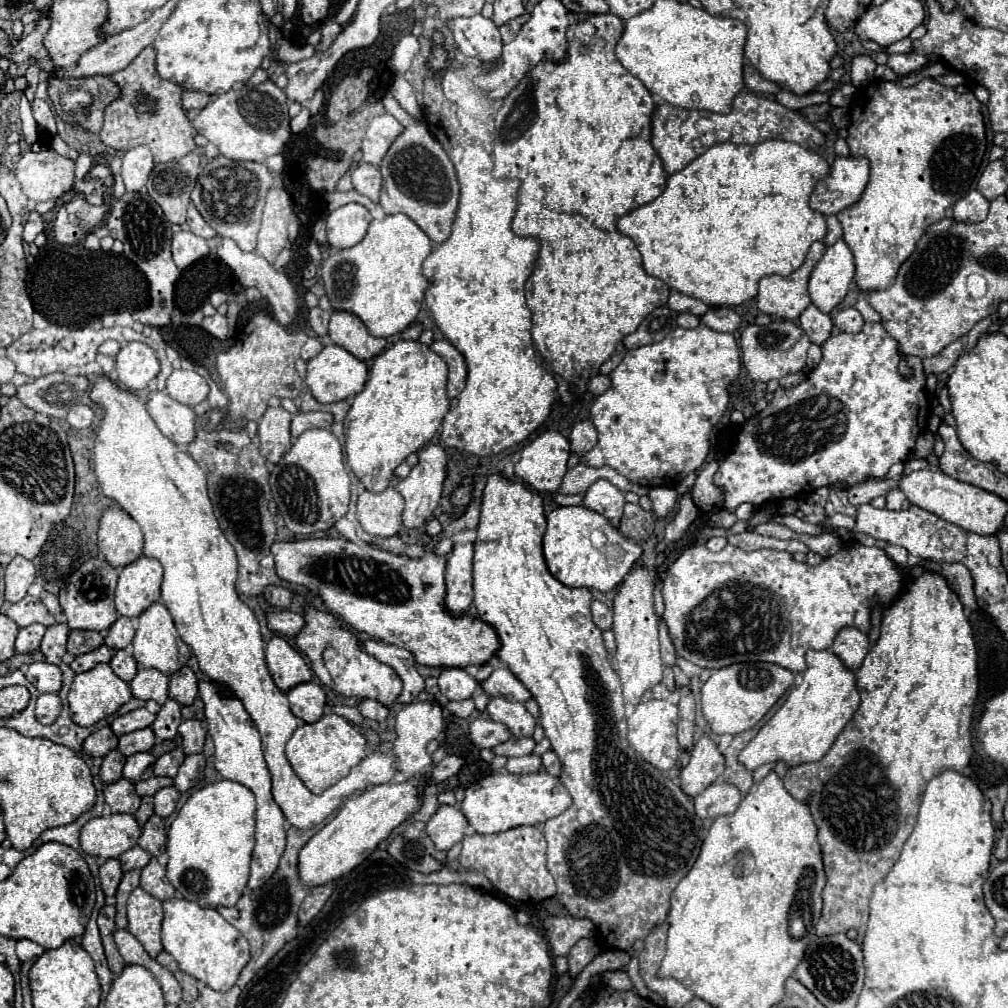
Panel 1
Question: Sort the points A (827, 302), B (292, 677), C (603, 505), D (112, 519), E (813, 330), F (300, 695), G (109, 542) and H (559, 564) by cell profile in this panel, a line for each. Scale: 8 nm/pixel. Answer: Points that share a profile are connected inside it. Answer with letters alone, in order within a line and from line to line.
A
B
C
D G
E
F
H

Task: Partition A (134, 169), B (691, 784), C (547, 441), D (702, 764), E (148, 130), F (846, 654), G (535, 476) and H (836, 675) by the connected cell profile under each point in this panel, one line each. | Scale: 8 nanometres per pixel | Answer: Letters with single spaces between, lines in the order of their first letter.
A
B D
C G
E
F
H

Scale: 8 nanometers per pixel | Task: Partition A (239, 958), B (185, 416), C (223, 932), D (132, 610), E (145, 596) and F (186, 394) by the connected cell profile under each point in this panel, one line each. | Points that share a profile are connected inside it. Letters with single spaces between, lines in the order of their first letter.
A C
B
D E
F

